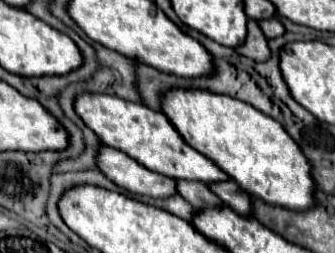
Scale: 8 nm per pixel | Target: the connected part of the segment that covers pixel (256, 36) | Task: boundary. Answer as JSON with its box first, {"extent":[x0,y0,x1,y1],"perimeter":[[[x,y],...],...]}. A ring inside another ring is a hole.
{"extent":[238,19,270,61],"perimeter":[[[256,19],[248,21],[248,37],[246,43],[242,47],[238,47],[240,55],[246,55],[254,61],[266,61],[270,59],[270,47],[268,47],[268,39],[262,35],[262,29],[258,27]]]}

